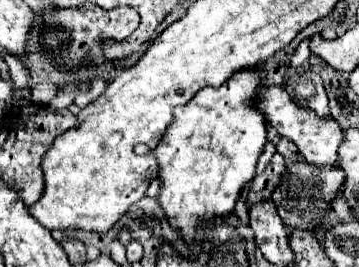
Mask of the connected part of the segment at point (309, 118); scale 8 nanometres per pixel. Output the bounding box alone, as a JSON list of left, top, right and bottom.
[253,87,343,167]

